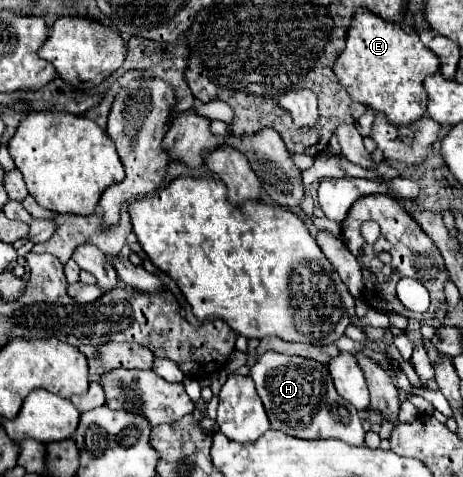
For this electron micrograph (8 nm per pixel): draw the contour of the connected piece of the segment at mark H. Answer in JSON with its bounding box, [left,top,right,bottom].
[250,351,364,445]

